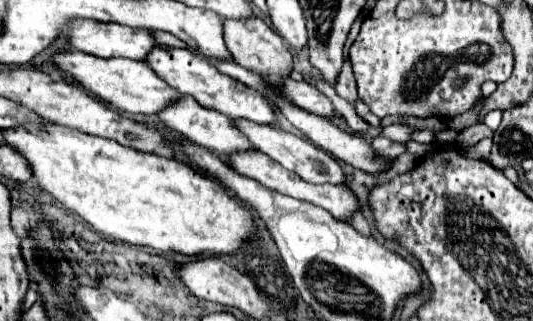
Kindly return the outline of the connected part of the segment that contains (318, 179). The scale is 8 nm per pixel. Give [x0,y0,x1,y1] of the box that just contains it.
[233,120,345,184]

